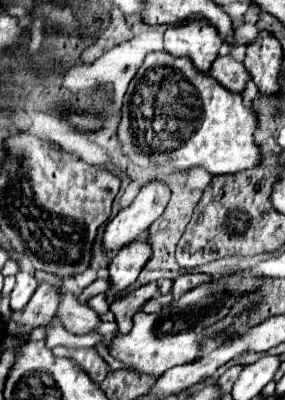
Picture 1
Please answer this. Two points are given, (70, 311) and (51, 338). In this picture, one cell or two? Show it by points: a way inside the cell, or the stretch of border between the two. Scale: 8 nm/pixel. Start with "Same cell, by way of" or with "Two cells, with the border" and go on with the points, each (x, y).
Two cells, with the border (56, 315), (58, 316), (58, 319), (62, 322), (62, 325), (65, 326), (65, 328), (69, 330), (70, 333), (85, 335), (95, 333), (96, 331)

